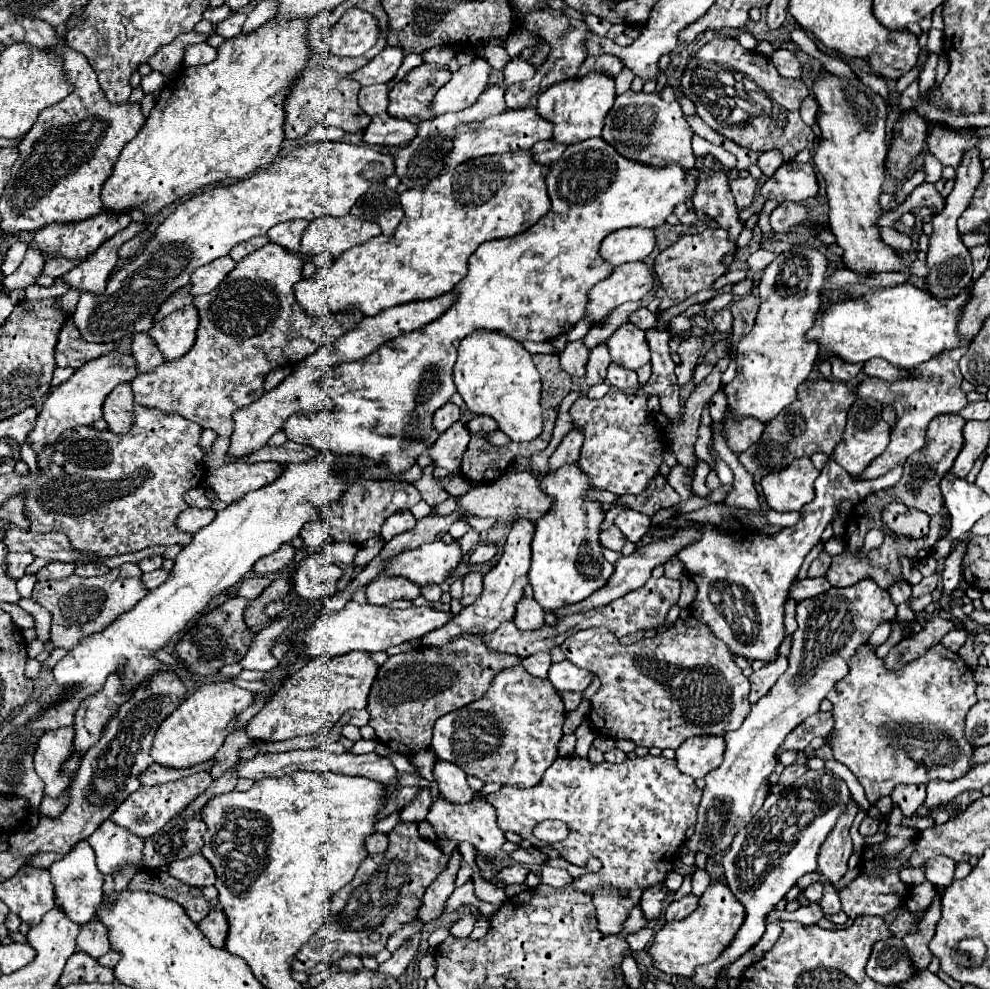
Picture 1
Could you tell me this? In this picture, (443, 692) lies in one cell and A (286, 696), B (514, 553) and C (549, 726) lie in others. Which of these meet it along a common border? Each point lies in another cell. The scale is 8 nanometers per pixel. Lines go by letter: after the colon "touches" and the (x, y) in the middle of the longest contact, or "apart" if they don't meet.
A: touches (371, 686)
B: touches (452, 638)
C: touches (470, 702)

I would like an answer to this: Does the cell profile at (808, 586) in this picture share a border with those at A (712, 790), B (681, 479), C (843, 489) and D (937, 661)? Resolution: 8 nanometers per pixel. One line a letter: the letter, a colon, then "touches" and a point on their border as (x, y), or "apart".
A: touches (814, 596)
B: apart
C: touches (789, 587)
D: apart

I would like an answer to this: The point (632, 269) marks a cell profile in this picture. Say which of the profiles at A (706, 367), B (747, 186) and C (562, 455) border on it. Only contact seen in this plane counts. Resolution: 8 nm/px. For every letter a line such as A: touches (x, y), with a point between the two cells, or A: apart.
A: apart
B: apart
C: apart

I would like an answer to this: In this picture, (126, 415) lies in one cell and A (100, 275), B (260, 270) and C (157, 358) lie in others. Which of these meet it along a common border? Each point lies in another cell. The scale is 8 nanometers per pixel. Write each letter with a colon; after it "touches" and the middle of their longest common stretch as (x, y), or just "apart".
A: apart
B: touches (132, 394)
C: apart

